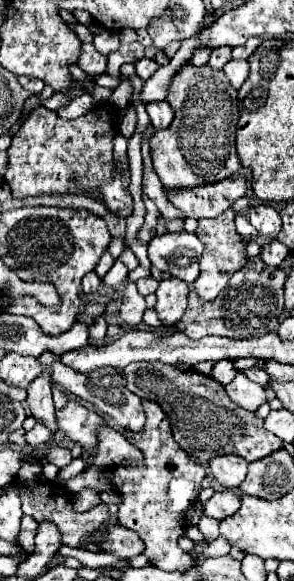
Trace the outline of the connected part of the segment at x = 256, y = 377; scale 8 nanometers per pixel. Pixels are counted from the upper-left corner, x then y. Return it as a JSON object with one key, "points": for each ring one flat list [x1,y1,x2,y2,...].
{"points":[[250,368,250,370,244,370,244,374,246,374,250,380,254,380,256,384,260,384,262,388,266,388,266,386,268,386,270,376,268,376,262,368]]}

